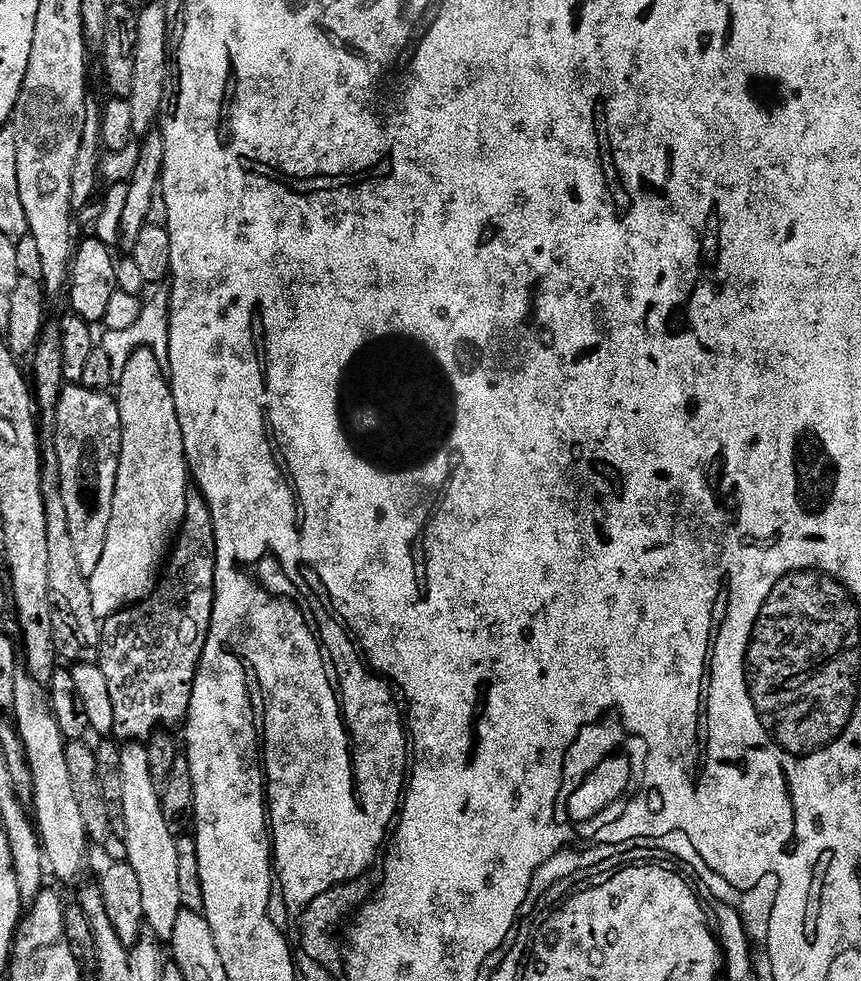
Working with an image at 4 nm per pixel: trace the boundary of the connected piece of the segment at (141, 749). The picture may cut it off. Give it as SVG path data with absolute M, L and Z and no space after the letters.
M128 742L121 747L120 776L122 796L119 807L122 809L122 815L126 822L126 834L122 839L125 845L128 844L126 860L127 863L134 866L134 874L138 874L138 882L142 885L142 910L151 935L161 942L168 942L171 941L174 934L174 922L178 922L178 914L182 911L182 904L180 904L180 852L176 849L177 837L170 832L166 818L162 818L160 792L150 770L148 749L143 743Z

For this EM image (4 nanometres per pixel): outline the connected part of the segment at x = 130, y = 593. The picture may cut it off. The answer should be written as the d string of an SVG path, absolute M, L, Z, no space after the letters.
M139 348L118 375L119 386L122 450L112 507L110 564L112 560L115 607L123 610L148 599L156 590L166 553L186 514L190 473L165 365L154 358L150 349Z

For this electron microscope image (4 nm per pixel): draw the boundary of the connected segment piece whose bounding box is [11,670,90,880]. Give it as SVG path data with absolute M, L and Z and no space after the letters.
M17 671L14 678L14 702L11 711L16 712L14 727L20 733L20 740L26 750L26 758L32 775L32 798L31 807L34 809L34 823L40 834L40 842L47 867L60 880L76 880L84 872L84 863L88 860L88 831L82 822L82 810L78 810L78 798L74 798L74 786L70 782L70 770L66 767L66 754L64 745L66 743L62 730L54 718L51 707L46 699L45 693L27 671Z

